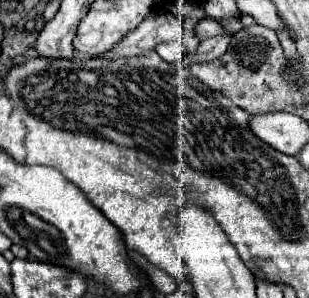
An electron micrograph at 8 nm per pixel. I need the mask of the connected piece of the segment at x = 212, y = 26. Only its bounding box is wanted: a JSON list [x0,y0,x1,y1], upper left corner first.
[197,18,225,38]

